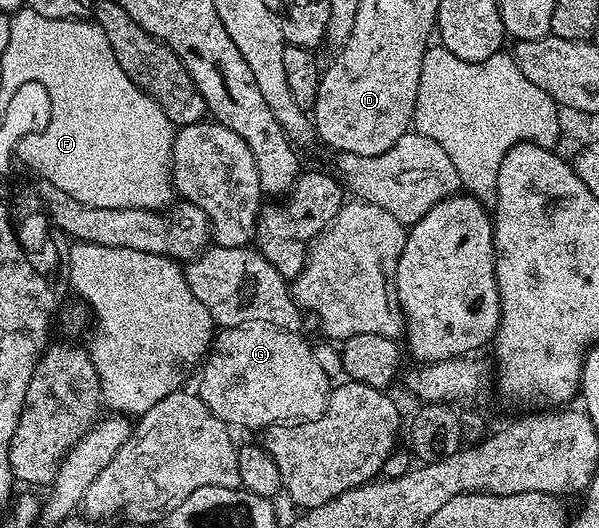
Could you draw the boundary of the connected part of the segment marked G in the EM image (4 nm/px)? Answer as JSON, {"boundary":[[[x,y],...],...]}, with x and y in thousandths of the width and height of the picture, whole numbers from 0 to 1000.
{"boundary":[[[446,610],[367,623],[334,691],[336,756],[354,784],[391,813],[441,814],[461,803],[531,795],[549,767],[553,714],[539,708],[526,686],[523,652],[506,638]]]}

